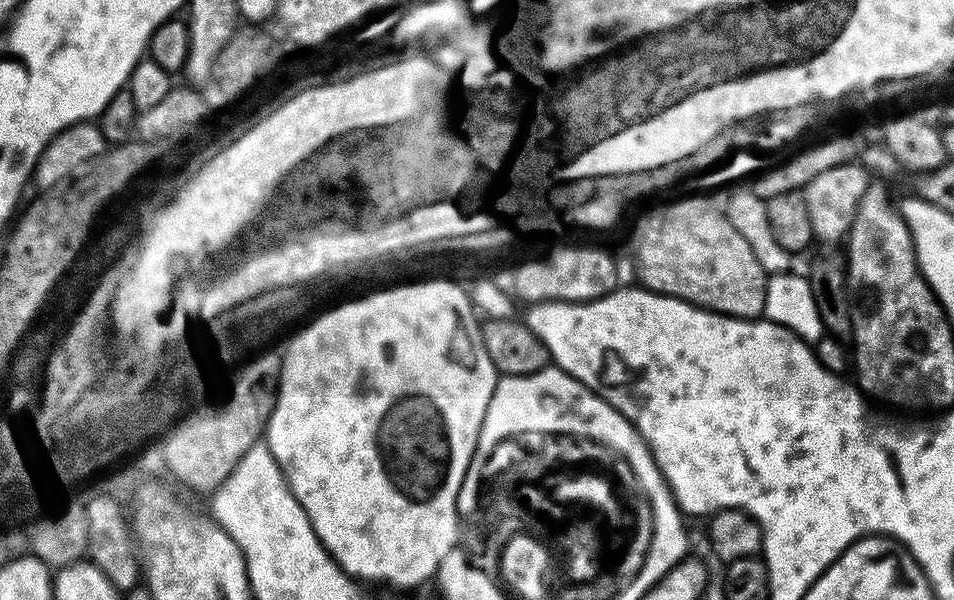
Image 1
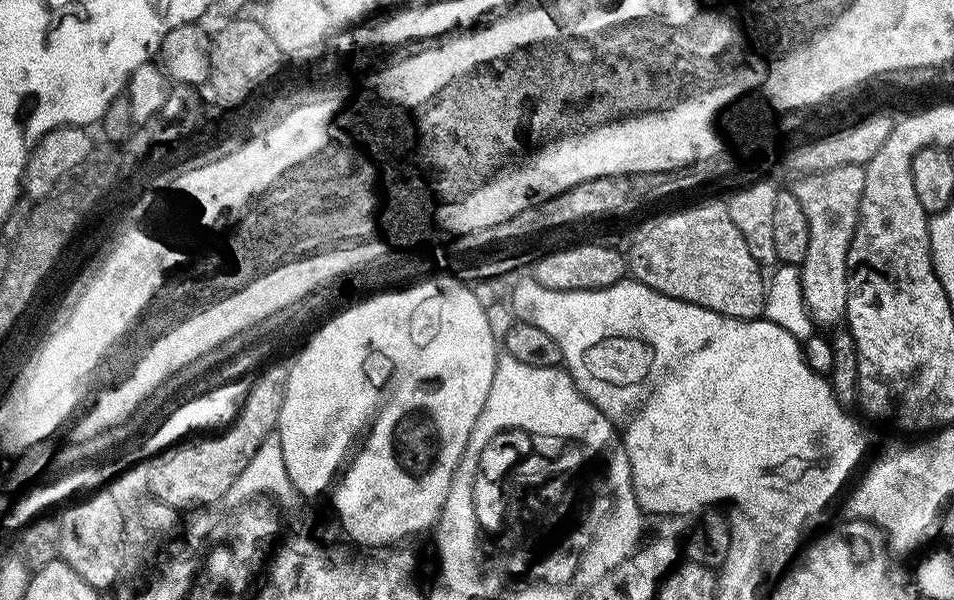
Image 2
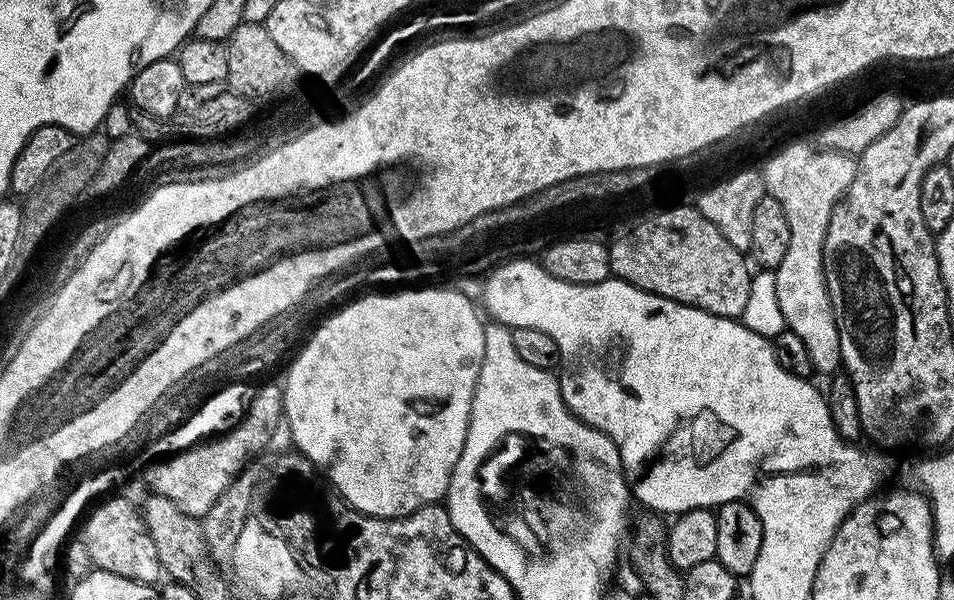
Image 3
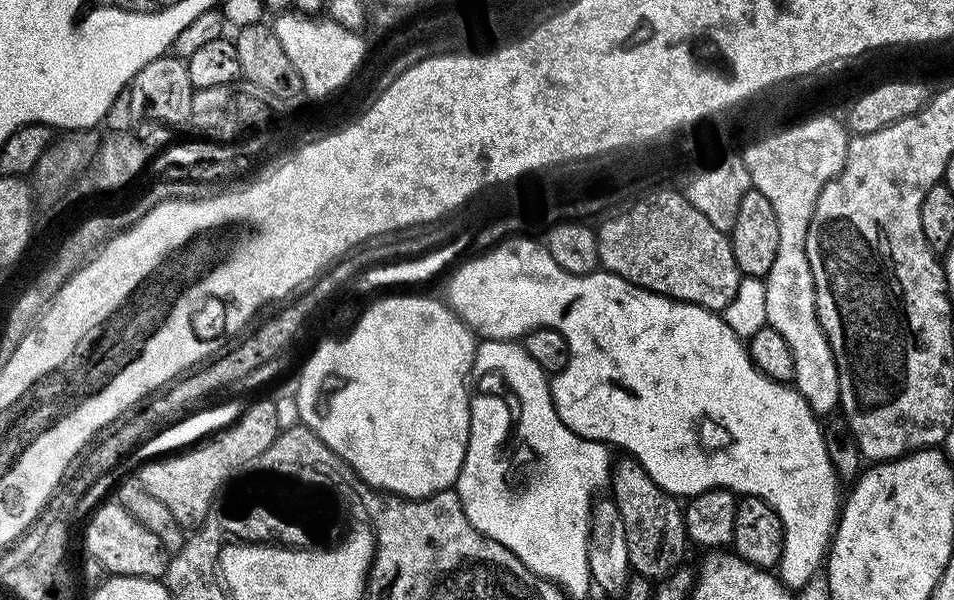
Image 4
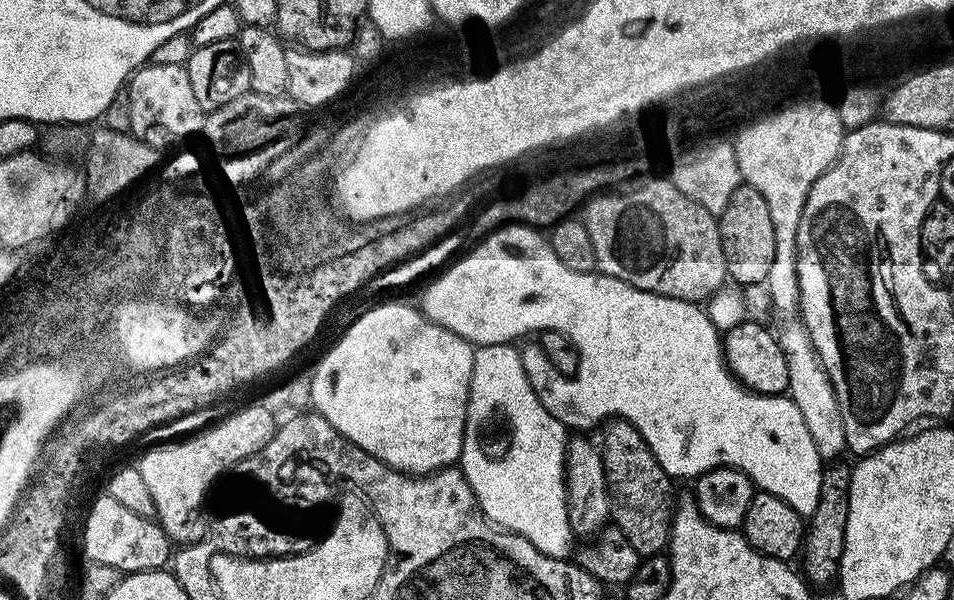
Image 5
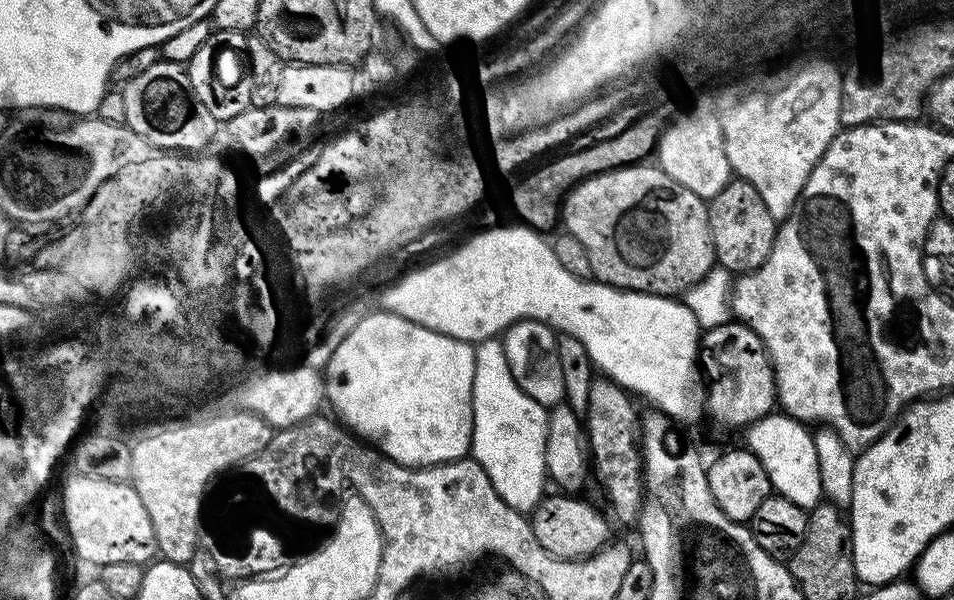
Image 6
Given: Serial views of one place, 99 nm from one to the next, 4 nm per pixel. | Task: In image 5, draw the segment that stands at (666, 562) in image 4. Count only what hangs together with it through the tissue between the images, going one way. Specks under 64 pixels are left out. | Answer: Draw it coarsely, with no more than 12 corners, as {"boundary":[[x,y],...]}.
{"boundary":[[628,420],[600,451],[611,521],[642,558],[671,536],[672,478]]}

